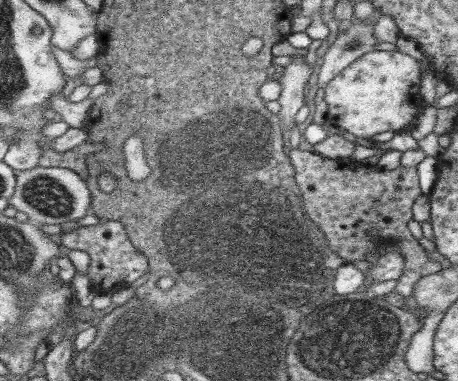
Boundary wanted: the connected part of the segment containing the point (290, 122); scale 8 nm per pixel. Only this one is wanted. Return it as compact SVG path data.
M294 56L294 62L285 68L284 76L279 80L284 85L284 92L279 103L283 108L280 112L284 118L284 126L291 129L296 123L298 112L304 108L307 84L312 76L313 69L304 62L304 56Z

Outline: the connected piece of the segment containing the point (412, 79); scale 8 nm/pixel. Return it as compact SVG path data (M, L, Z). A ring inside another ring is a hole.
M400 51L367 52L324 88L324 100L328 104L325 123L341 127L356 138L411 130L426 108L419 95L420 81L420 64L414 58Z

